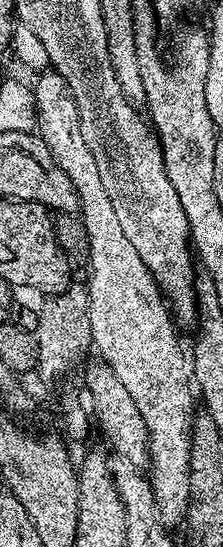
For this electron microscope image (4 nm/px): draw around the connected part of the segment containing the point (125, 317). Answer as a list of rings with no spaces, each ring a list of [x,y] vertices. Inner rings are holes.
[[[46,69],[36,76],[37,83],[33,87],[33,96],[37,102],[36,134],[51,149],[55,161],[67,177],[75,185],[75,193],[81,198],[79,216],[85,226],[85,239],[89,242],[89,322],[93,334],[92,346],[98,351],[100,358],[112,369],[115,377],[123,381],[127,393],[135,400],[135,406],[143,417],[143,425],[149,434],[149,462],[147,478],[153,487],[153,501],[157,505],[157,515],[166,528],[173,529],[177,522],[186,518],[189,509],[189,453],[193,444],[193,399],[195,403],[195,387],[191,382],[191,371],[187,366],[187,355],[181,352],[181,343],[173,332],[175,319],[163,298],[152,273],[143,265],[139,253],[135,253],[135,245],[127,241],[123,233],[123,225],[119,225],[119,217],[115,214],[115,205],[111,205],[111,197],[107,197],[107,189],[103,189],[103,181],[99,177],[99,165],[95,165],[95,157],[83,137],[83,125],[79,121],[79,105],[75,105],[75,97],[61,74],[52,69]]]

